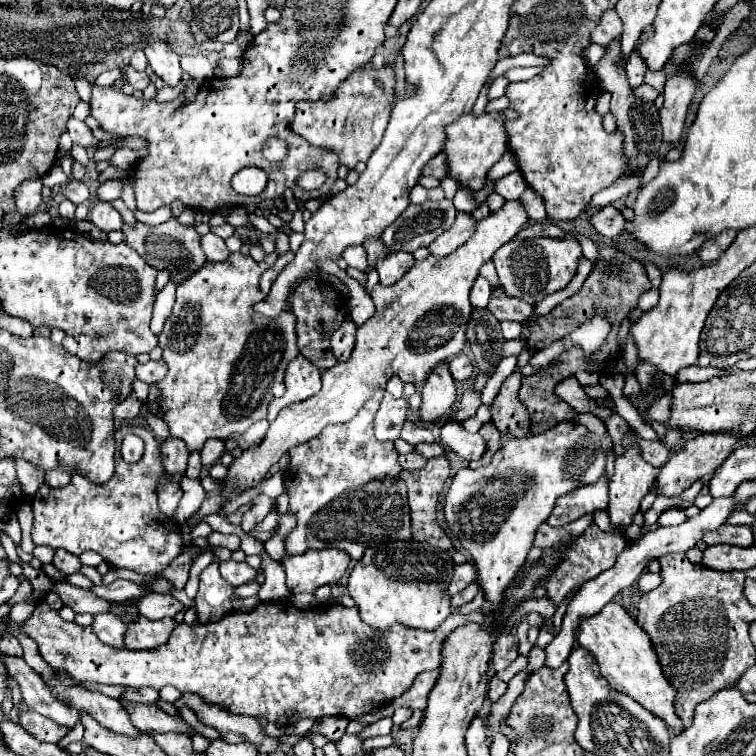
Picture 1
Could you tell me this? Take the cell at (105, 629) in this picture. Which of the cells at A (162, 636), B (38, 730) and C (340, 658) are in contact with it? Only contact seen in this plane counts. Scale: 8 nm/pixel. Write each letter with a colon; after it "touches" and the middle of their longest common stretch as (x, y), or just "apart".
A: touches (123, 633)
B: apart
C: touches (103, 641)

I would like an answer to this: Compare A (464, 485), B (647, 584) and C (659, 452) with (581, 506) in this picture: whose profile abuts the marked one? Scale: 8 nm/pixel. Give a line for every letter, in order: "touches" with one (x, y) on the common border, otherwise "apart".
A: touches (571, 491)
B: apart
C: apart

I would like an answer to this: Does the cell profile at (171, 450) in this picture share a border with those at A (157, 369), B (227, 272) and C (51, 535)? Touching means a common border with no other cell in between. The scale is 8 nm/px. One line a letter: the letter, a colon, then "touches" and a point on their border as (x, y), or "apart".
A: apart
B: touches (181, 440)
C: touches (160, 455)

